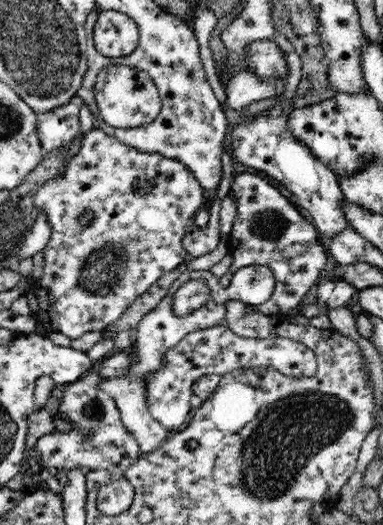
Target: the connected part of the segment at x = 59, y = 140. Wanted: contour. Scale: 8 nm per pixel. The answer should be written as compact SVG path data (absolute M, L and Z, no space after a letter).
M76 101L37 115L37 133L44 154L68 145L80 129L80 109Z

